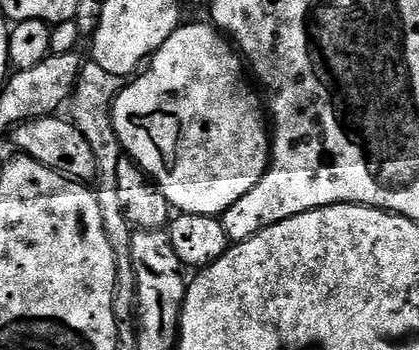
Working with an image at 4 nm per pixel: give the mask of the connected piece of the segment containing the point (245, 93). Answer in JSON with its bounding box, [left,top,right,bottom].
[112,22,270,217]

